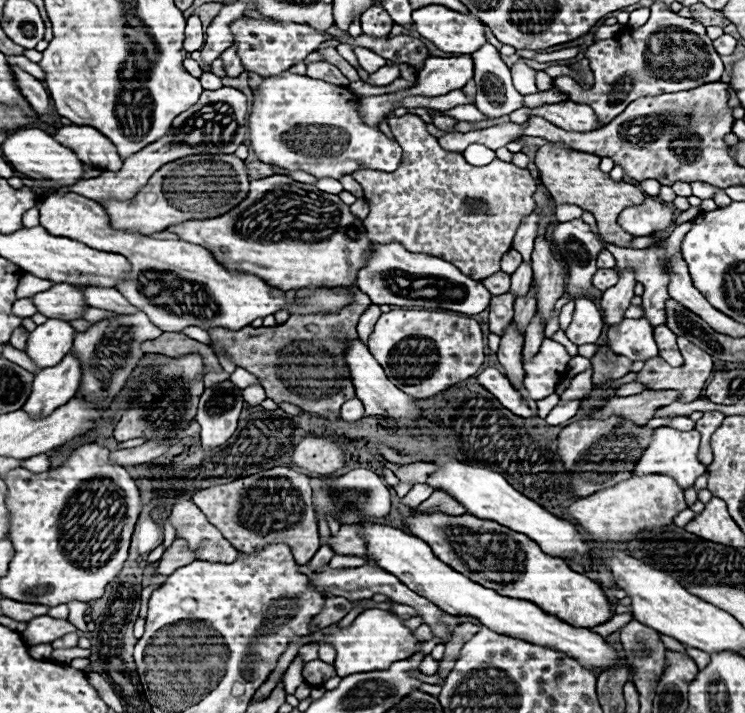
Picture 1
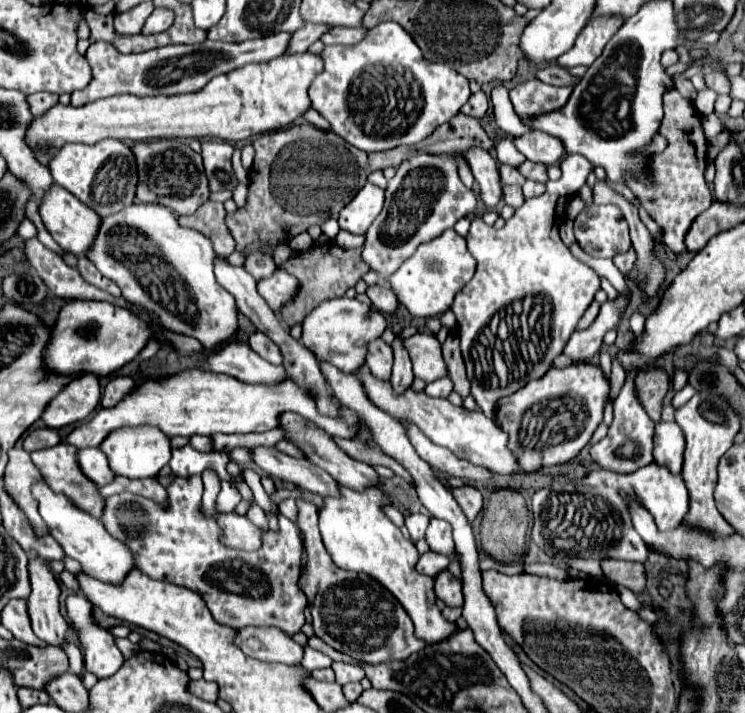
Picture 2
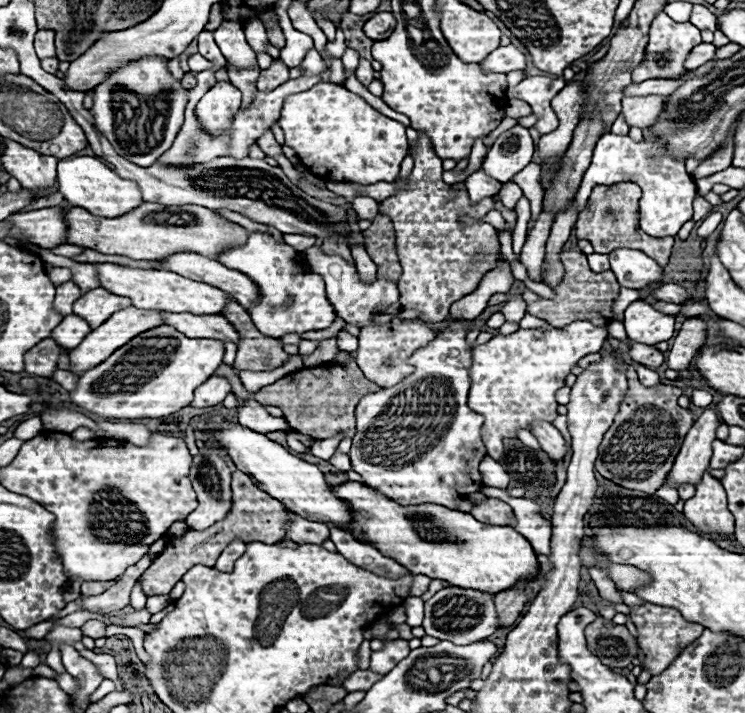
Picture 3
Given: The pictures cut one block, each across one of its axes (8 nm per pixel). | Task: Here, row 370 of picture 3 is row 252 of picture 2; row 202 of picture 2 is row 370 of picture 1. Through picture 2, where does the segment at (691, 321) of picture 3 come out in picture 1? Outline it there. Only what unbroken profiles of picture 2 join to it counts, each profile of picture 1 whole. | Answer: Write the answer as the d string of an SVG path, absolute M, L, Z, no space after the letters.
M680 336L678 348L684 356L684 364L680 368L668 366L660 357L651 358L638 372L638 382L648 390L678 390L682 392L682 402L692 402L700 398L700 390L712 374L712 356Z

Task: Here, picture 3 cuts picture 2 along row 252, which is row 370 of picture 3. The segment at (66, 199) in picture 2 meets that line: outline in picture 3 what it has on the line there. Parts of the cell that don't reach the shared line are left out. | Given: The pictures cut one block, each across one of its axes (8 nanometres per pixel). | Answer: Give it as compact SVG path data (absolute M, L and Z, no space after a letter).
M126 308L120 312L114 312L102 326L98 326L96 330L92 330L80 346L76 346L70 352L70 362L72 362L72 372L74 374L82 374L94 366L98 366L98 362L104 362L114 350L118 350L118 346L124 346L126 342L130 342L130 338L134 338L136 334L142 334L146 330L158 328L162 322L162 310L140 310L140 308Z

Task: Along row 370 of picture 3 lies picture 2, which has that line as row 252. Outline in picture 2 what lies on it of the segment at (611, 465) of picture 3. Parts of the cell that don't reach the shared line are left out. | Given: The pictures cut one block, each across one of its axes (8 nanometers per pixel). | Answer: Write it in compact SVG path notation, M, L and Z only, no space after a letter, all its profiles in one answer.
M630 248L626 254L620 254L620 256L614 258L614 264L616 264L616 268L618 268L622 274L628 274L628 272L632 270L634 262L636 262L636 252L634 252L634 248Z

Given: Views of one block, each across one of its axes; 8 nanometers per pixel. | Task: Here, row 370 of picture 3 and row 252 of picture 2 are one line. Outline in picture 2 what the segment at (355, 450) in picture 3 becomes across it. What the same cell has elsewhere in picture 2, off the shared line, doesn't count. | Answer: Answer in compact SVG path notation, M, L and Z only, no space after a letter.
M452 228L444 230L430 242L424 242L416 252L390 276L390 288L398 302L416 318L434 318L452 306L454 296L474 276L476 262L466 248L466 240Z

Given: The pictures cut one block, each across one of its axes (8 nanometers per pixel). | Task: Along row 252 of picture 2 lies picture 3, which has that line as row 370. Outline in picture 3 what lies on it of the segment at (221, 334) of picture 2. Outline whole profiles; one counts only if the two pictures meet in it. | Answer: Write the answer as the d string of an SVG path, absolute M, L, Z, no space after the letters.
M158 326L138 334L106 362L86 370L70 396L76 406L106 420L164 418L192 402L194 390L218 370L222 356L222 340L186 338L170 326Z

